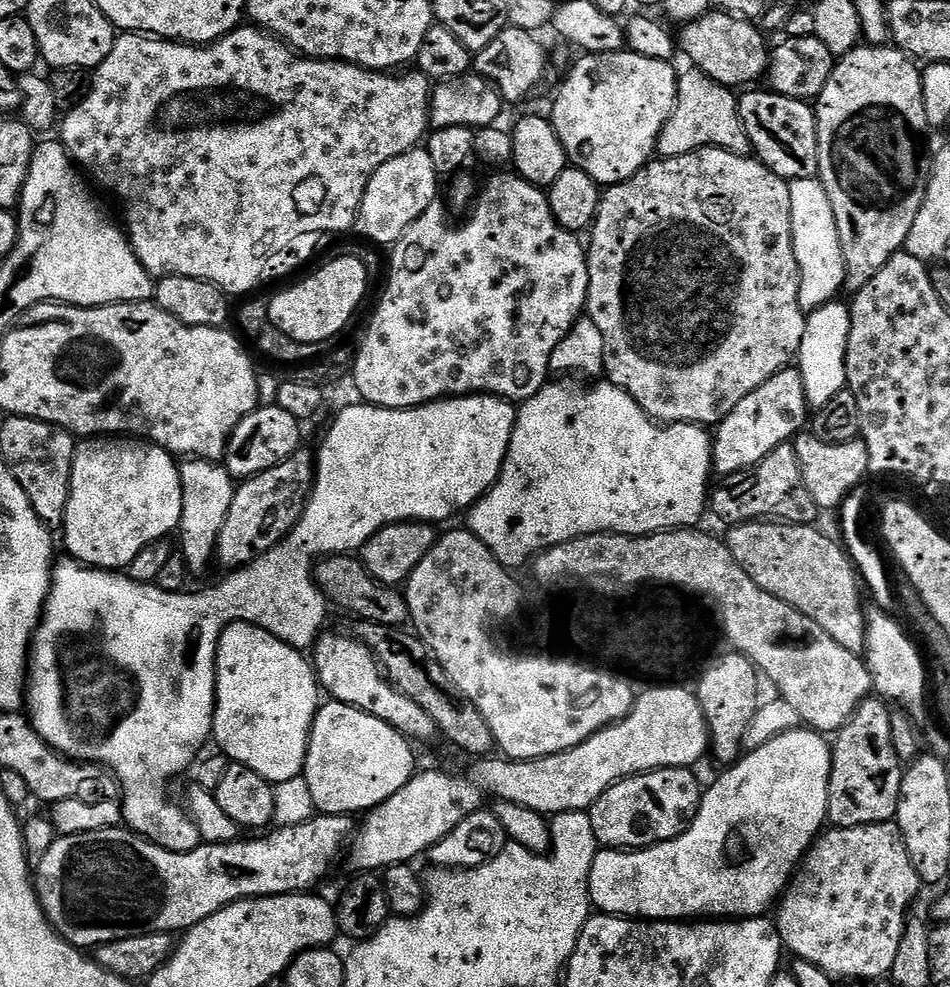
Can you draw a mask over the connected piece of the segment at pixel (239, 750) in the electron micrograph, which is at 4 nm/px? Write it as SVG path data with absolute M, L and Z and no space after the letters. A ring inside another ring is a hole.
M230 624L220 635L216 651L216 713L212 736L231 763L250 766L273 786L301 775L308 756L312 723L322 703L322 689L303 651L291 648L258 624Z

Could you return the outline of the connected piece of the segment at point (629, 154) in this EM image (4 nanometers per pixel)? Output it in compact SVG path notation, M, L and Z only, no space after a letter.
M627 50L579 58L556 92L550 111L552 125L571 167L586 170L598 185L621 184L653 159L658 134L676 104L678 72L669 61L642 58Z

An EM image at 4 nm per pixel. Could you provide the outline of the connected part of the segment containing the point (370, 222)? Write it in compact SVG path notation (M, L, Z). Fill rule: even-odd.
M417 146L406 154L390 158L390 162L382 162L382 166L374 170L366 186L366 194L362 194L360 209L356 215L355 231L361 232L366 239L373 240L376 244L385 244L385 246L395 244L398 238L402 238L402 234L406 234L406 230L410 230L410 226L414 226L414 222L418 222L418 218L422 218L422 214L426 214L426 206L437 203L436 180L438 181L438 173L434 170L434 162L427 147Z

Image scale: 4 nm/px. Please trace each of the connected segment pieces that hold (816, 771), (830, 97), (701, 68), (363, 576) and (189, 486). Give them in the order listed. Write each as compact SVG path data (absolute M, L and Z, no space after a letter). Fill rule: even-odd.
M801 726L795 728L790 732L784 732L780 736L776 736L772 741L766 742L761 748L756 748L752 751L745 751L740 759L735 764L731 765L724 773L713 782L712 785L707 785L706 791L700 798L700 809L697 810L696 816L692 819L692 825L678 838L667 840L661 844L655 844L652 848L642 848L639 850L617 850L615 848L605 847L603 850L597 851L594 858L594 866L590 866L590 882L588 883L588 895L592 898L592 908L599 910L606 916L623 916L625 918L639 918L640 920L667 920L669 922L692 922L697 918L760 918L765 915L764 912L768 907L771 909L773 905L779 901L780 897L784 895L784 890L788 886L789 880L792 879L799 863L816 841L817 836L820 835L822 829L825 827L828 819L828 787L830 786L830 770L832 769L832 749L829 741L825 739L821 733L807 727Z
M858 46L852 52L839 57L833 63L832 73L822 86L822 94L814 101L816 110L816 129L818 130L818 177L821 186L826 190L830 206L834 210L834 222L838 226L838 242L844 259L844 288L849 293L856 293L894 258L896 252L901 251L908 243L910 226L914 226L914 218L918 218L918 210L924 204L924 192L928 188L930 164L924 161L924 132L929 131L928 119L926 118L926 106L922 106L922 84L920 82L921 69L905 53L895 46Z
M709 10L696 20L689 20L687 25L681 27L678 32L678 48L681 53L692 59L691 67L697 72L705 72L714 82L725 84L733 90L752 86L756 79L763 77L768 70L768 58L770 55L770 44L767 44L765 33L759 27L756 28L751 19L731 16L729 12Z
M355 555L326 556L314 569L316 587L324 593L333 605L345 608L348 612L360 616L361 621L370 624L385 624L391 628L400 628L409 623L408 602L400 596L395 587L377 584L373 576L364 569L363 563ZM336 603L336 604L335 604Z
M188 458L179 465L179 470L182 485L182 518L178 529L178 552L187 562L189 573L196 574L206 571L208 563L213 563L218 534L222 534L222 522L226 522L226 514L230 514L230 502L234 502L238 484L220 462Z

